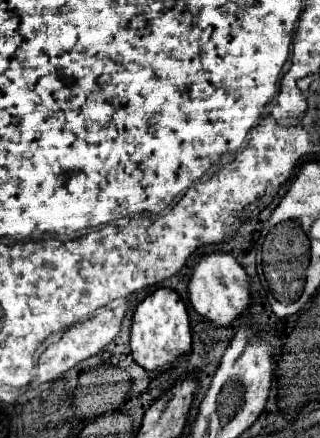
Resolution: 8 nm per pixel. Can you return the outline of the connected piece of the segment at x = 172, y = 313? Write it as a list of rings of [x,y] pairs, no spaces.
[[[160,287],[150,293],[134,311],[132,315],[132,329],[130,329],[130,345],[134,361],[144,367],[146,371],[164,371],[168,369],[178,355],[188,353],[192,343],[190,333],[190,319],[186,305],[178,297],[174,289]]]

